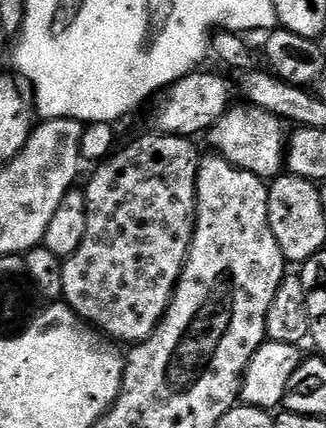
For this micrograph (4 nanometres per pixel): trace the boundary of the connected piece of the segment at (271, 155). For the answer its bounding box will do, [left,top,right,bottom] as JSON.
[208,105,284,181]

